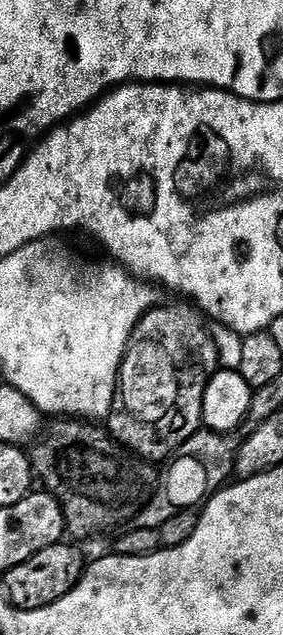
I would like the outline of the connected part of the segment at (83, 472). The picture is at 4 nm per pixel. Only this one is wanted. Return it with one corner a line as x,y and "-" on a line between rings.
86,419
52,421
34,442
35,450
30,450
29,456
34,476
43,480
42,488
59,500
67,521
66,532
91,537
102,529
134,522
153,500
161,480
160,470
123,448
102,424

